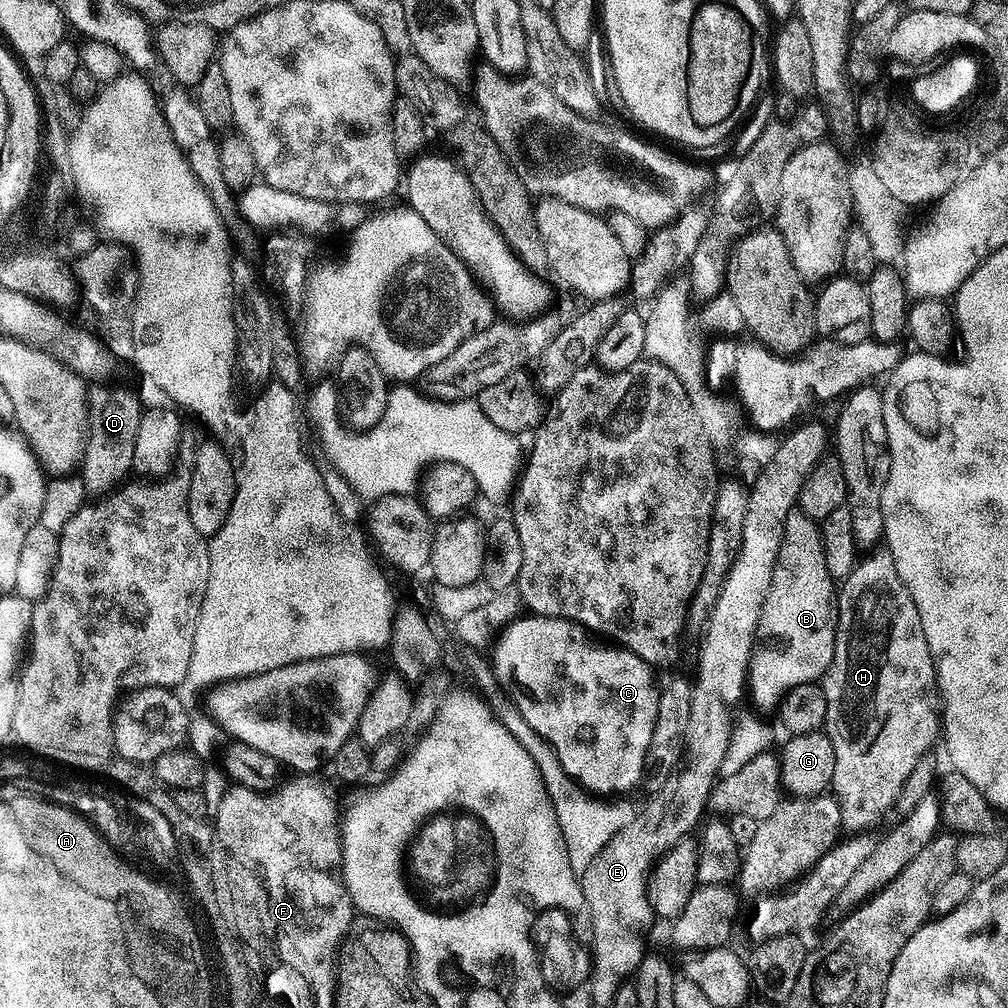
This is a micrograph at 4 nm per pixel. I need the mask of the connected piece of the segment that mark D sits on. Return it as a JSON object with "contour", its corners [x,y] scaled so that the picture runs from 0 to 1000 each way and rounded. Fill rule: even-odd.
{"contour":[[[95,379],[87,385],[87,440],[83,444],[81,473],[91,490],[106,490],[128,475],[141,408],[138,395],[129,386],[107,380],[111,379]]]}

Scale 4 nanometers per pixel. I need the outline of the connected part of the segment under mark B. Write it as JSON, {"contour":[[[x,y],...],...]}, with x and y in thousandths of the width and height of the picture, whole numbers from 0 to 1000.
{"contour":[[[788,506],[778,520],[764,589],[750,626],[752,642],[743,663],[744,694],[746,690],[752,701],[769,703],[788,681],[805,679],[816,672],[827,653],[830,590],[830,580],[823,565],[819,565],[813,520],[799,508]]]}

